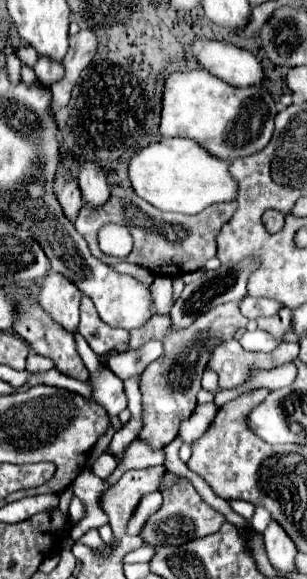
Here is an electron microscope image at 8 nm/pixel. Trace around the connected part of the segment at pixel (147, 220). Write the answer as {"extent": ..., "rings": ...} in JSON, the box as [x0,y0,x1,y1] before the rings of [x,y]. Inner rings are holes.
{"extent":[75,184,237,278],"rings":[[[115,184],[115,186],[111,186],[111,196],[109,196],[109,202],[105,202],[105,206],[97,206],[97,208],[83,206],[79,210],[75,228],[87,240],[95,258],[105,262],[107,266],[113,266],[117,262],[131,262],[137,266],[145,266],[159,276],[179,278],[187,272],[201,270],[205,266],[205,262],[217,254],[217,234],[219,234],[223,222],[227,222],[235,214],[235,210],[237,210],[237,202],[209,206],[207,210],[203,210],[195,216],[161,212],[155,206],[151,206],[149,202],[145,202],[143,198],[139,198],[131,186]],[[107,222],[115,222],[115,224],[123,224],[123,226],[131,228],[131,234],[135,238],[135,248],[129,256],[111,258],[97,248],[97,230]]]}

